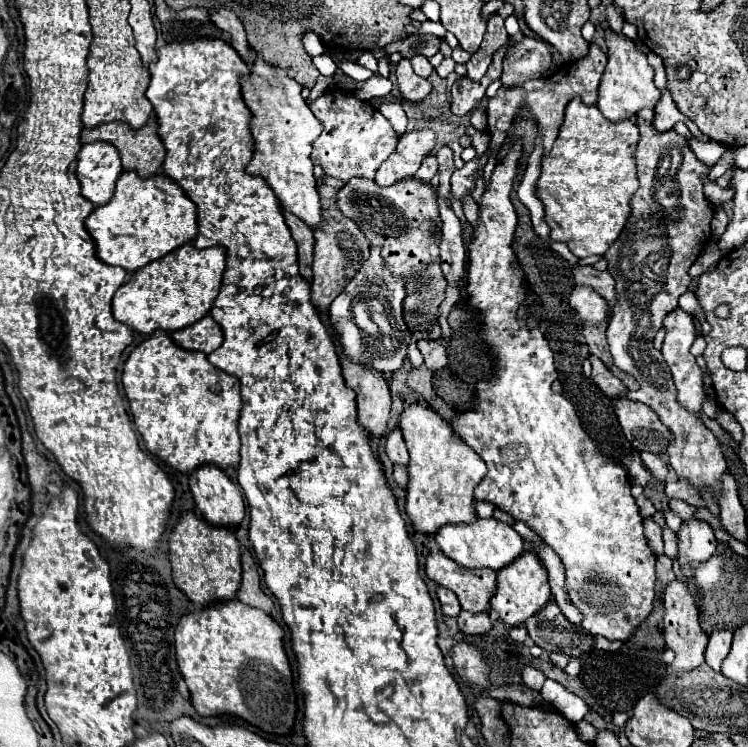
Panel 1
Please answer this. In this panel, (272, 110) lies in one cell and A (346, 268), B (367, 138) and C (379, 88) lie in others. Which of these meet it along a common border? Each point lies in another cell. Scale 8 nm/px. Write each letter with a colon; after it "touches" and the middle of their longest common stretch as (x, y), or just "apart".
A: touches (320, 205)
B: touches (318, 136)
C: apart

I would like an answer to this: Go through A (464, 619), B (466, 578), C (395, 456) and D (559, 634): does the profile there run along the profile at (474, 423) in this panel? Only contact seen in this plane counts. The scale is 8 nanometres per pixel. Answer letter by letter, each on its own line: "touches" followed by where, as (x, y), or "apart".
A: apart
B: apart
C: apart
D: touches (587, 631)

